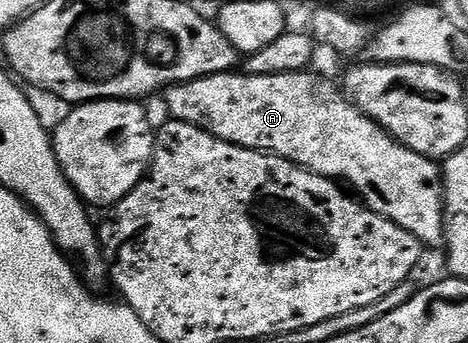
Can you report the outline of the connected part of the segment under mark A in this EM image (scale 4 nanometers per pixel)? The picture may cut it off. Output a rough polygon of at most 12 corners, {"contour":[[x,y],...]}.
{"contour":[[313,73],[168,87],[176,121],[350,182],[422,247],[442,167]]}

